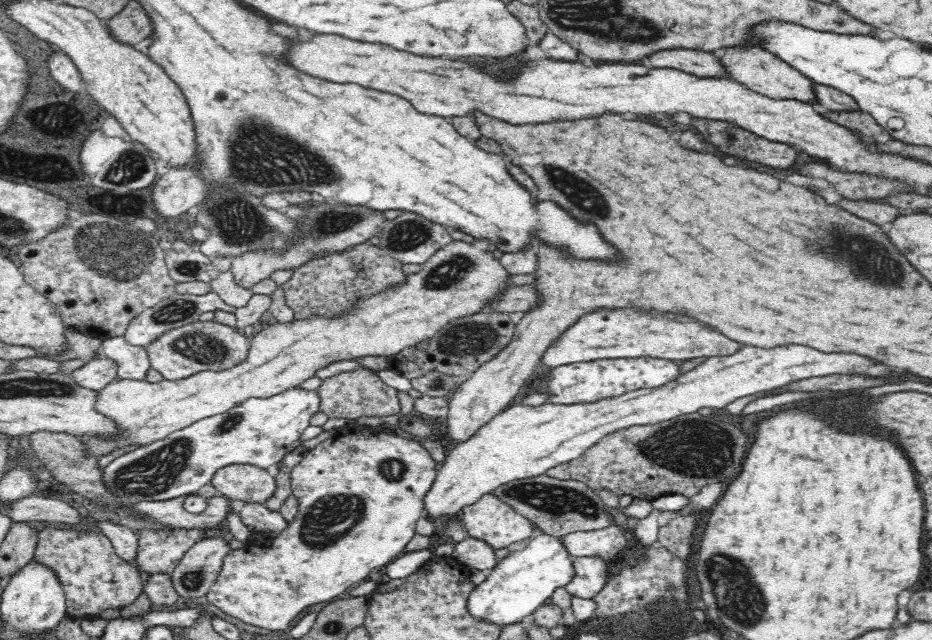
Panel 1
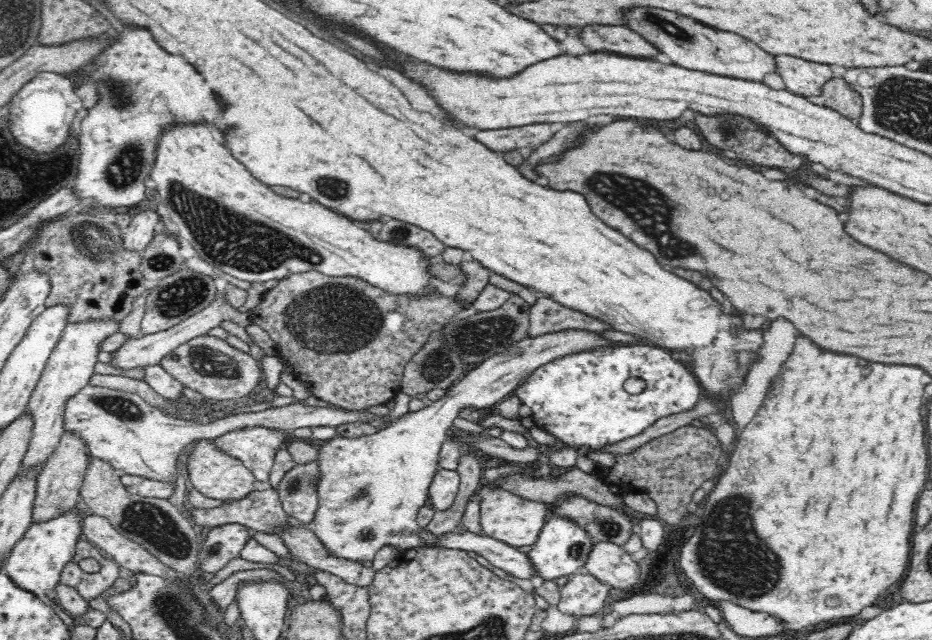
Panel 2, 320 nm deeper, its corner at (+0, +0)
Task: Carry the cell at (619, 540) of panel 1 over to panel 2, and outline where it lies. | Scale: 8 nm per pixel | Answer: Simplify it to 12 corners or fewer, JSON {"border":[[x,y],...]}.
{"border":[[594,543],[583,569],[612,589],[641,570],[624,548]]}

